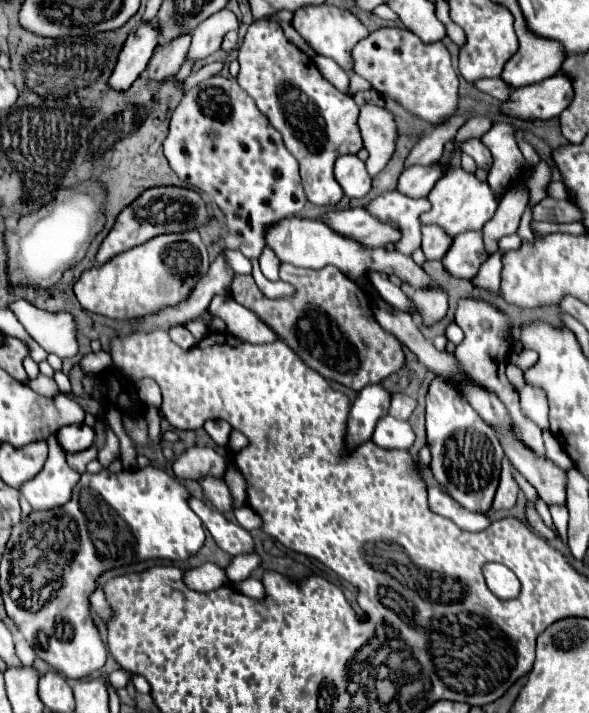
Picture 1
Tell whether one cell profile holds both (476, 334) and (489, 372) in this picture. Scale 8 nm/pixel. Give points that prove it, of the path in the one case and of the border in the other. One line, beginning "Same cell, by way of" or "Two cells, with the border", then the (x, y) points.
Same cell, by way of (477, 350)

